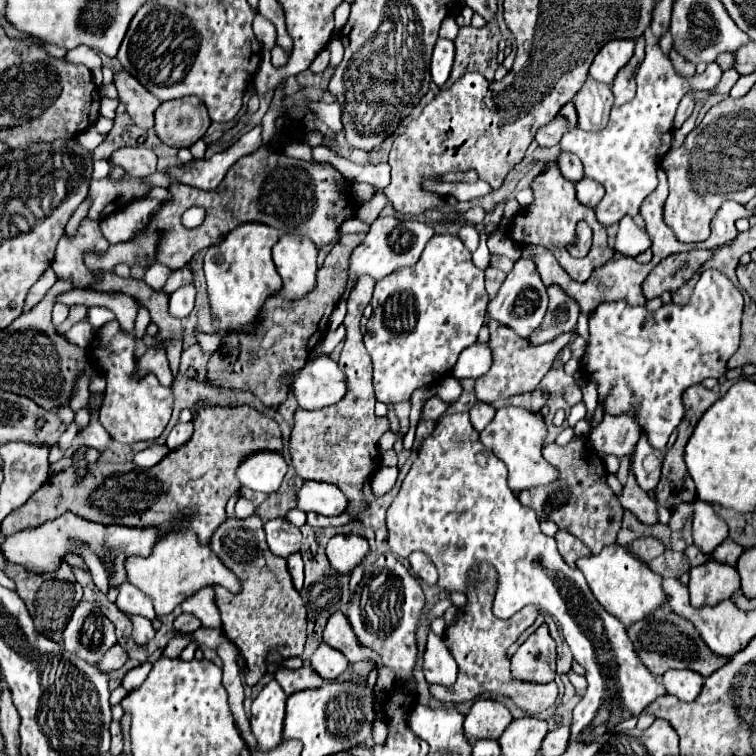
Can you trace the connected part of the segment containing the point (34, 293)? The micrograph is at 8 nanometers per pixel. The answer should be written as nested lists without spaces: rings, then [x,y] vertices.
[[[48,268],[42,276],[40,276],[40,280],[32,286],[32,290],[30,290],[30,296],[26,298],[26,302],[24,302],[24,310],[30,310],[36,302],[40,302],[44,296],[46,296],[46,292],[52,288],[52,284],[56,282],[56,274],[54,274],[54,270],[52,268]]]

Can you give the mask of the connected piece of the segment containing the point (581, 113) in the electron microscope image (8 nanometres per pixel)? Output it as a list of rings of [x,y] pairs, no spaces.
[[[588,78],[586,84],[580,88],[580,92],[574,98],[574,104],[582,130],[586,132],[604,130],[604,126],[608,124],[608,114],[614,104],[610,88],[612,88],[610,84],[596,82],[592,78]]]

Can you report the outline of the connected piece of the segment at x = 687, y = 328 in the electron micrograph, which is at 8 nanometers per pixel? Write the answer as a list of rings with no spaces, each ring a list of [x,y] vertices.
[[[704,270],[688,304],[668,304],[656,312],[648,312],[646,306],[630,306],[626,302],[600,304],[590,318],[590,342],[582,358],[586,378],[598,382],[600,400],[604,400],[604,412],[608,414],[634,414],[648,430],[648,440],[654,448],[664,450],[672,430],[684,416],[682,392],[704,378],[720,378],[726,372],[728,358],[740,346],[740,316],[744,300],[740,290],[720,274],[718,270]]]

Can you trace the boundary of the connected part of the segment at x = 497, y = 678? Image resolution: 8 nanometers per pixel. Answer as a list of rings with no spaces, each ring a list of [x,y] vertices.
[[[482,564],[476,574],[472,574],[472,580],[478,580],[478,584],[466,594],[468,596],[468,606],[458,610],[458,622],[450,626],[444,634],[444,642],[452,656],[458,662],[458,680],[454,686],[430,686],[430,694],[436,700],[442,702],[466,702],[472,700],[484,692],[494,692],[502,694],[514,700],[514,704],[528,712],[528,714],[540,714],[548,710],[556,698],[558,698],[558,686],[556,682],[548,684],[530,684],[530,682],[520,682],[514,680],[510,674],[510,660],[506,658],[506,648],[518,638],[522,630],[526,630],[538,616],[538,606],[526,606],[524,610],[516,612],[512,618],[502,620],[492,614],[492,598],[496,590],[496,572],[492,566]]]

